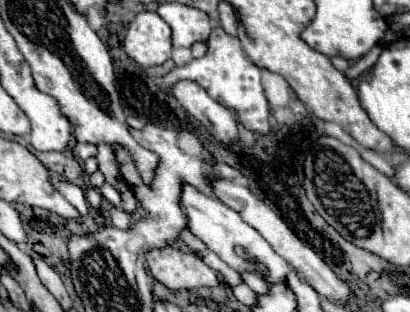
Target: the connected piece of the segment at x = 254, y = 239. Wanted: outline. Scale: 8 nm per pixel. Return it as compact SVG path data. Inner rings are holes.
M185 185L183 187L183 193L181 193L181 203L185 207L185 213L187 213L187 219L189 219L189 229L191 233L201 239L207 249L211 249L213 253L219 255L221 261L225 261L229 267L233 267L235 271L243 273L255 273L259 275L263 281L267 281L269 285L277 285L279 281L285 281L287 279L287 273L289 273L289 265L271 249L271 245L261 237L259 231L255 231L251 225L247 225L241 215L237 211L233 211L231 207L223 205L217 197L213 195L203 195L199 193L195 187L191 185ZM235 247L243 247L247 257L239 257L235 253ZM259 265L265 267L265 271L259 269Z

